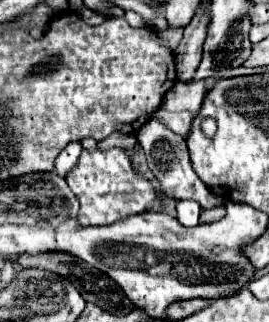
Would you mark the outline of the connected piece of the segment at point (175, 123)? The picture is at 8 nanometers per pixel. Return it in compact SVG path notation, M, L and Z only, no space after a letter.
M160 108L160 110L156 110L156 118L160 122L164 122L164 126L174 130L174 134L184 138L186 134L190 134L190 122L194 120L194 114L188 112L188 110L184 110L184 112L168 112L168 110Z

